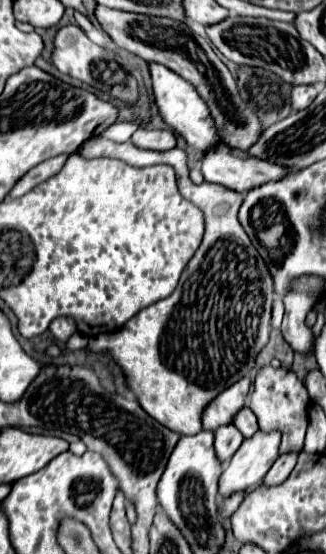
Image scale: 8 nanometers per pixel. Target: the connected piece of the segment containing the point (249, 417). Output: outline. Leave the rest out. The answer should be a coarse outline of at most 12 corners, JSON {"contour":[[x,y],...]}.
{"contour":[[243,407],[233,425],[241,435],[253,437],[257,433],[257,417],[249,407]]}

